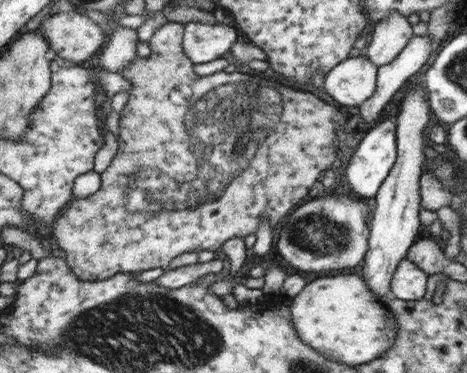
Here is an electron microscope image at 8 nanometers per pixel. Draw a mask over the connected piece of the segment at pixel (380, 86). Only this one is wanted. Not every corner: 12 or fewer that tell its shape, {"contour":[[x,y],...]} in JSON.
{"contour":[[413,35],[390,64],[377,66],[375,90],[360,104],[366,123],[426,63],[435,44]]}

